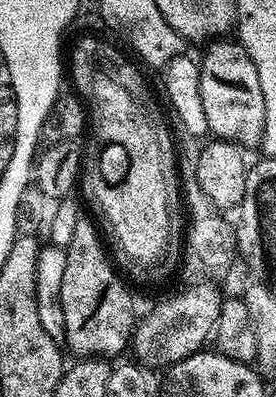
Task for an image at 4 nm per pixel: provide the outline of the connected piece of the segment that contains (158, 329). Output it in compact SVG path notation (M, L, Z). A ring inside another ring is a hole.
M200 281L197 285L186 285L183 293L162 301L146 318L139 320L132 334L132 353L143 366L166 365L173 367L185 357L199 352L205 341L211 340L216 323L220 319L220 307L224 300L217 284Z

